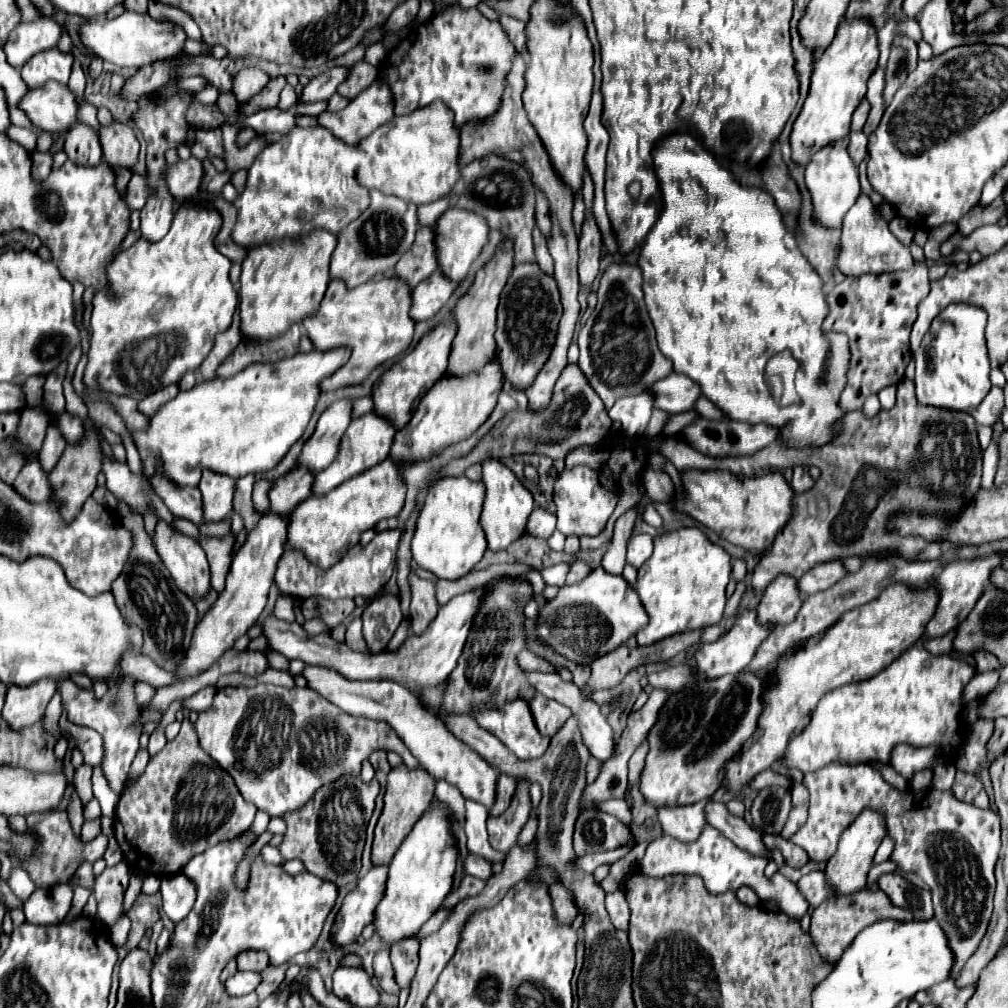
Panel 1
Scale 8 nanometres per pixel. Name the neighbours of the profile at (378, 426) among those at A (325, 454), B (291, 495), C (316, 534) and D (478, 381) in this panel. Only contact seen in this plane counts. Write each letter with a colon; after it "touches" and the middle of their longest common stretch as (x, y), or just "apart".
A: touches (338, 449)
B: touches (313, 484)
C: touches (352, 477)
D: touches (392, 443)

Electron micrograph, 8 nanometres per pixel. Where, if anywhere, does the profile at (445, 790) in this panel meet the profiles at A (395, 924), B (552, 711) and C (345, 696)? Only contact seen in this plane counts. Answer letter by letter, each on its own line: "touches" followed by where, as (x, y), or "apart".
A: touches (448, 806)
B: apart
C: touches (454, 786)

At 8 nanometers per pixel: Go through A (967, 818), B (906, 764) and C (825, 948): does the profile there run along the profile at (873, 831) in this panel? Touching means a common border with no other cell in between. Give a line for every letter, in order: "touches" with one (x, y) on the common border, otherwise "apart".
A: touches (854, 819)
B: apart
C: touches (848, 893)

